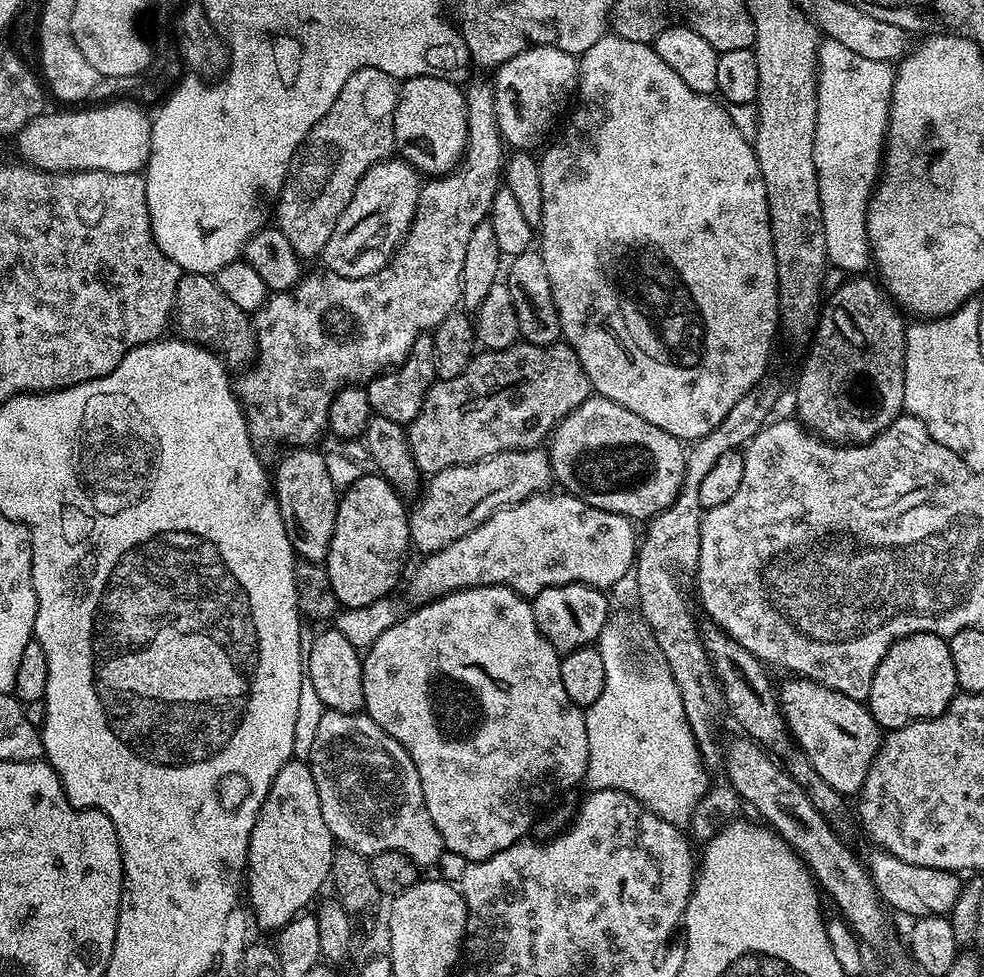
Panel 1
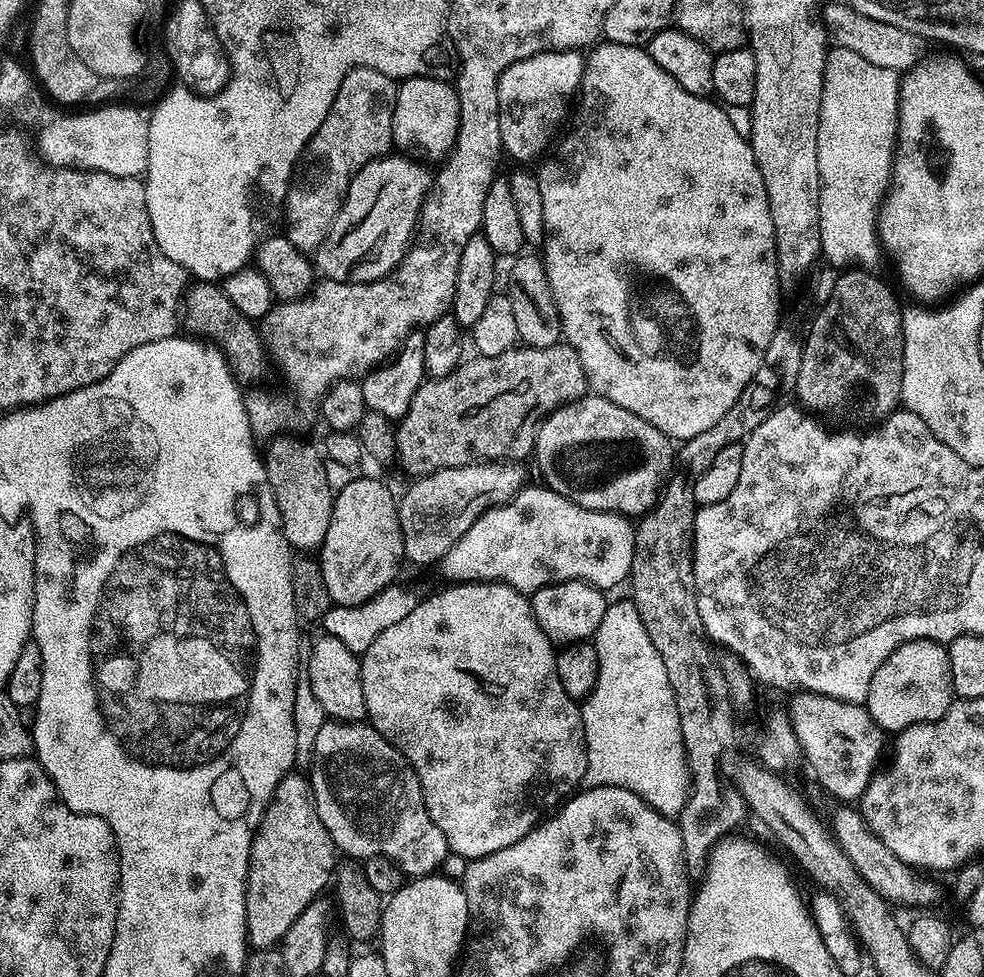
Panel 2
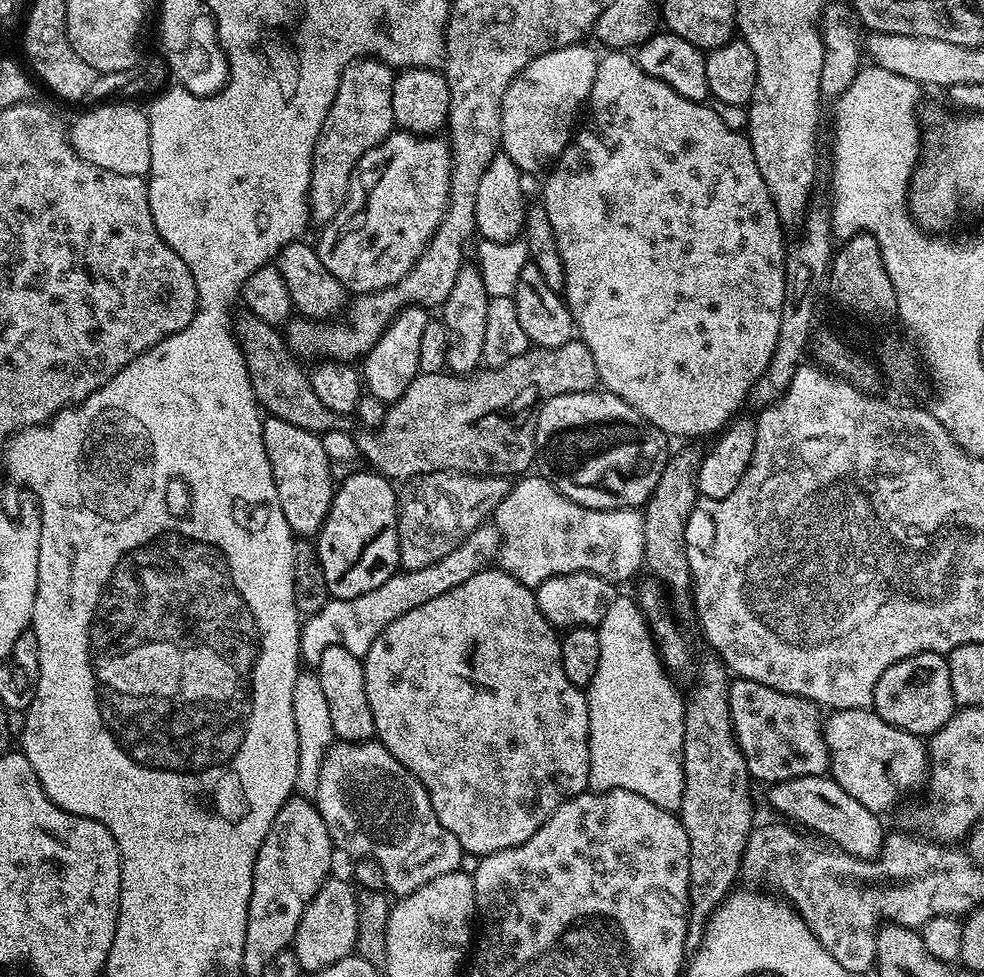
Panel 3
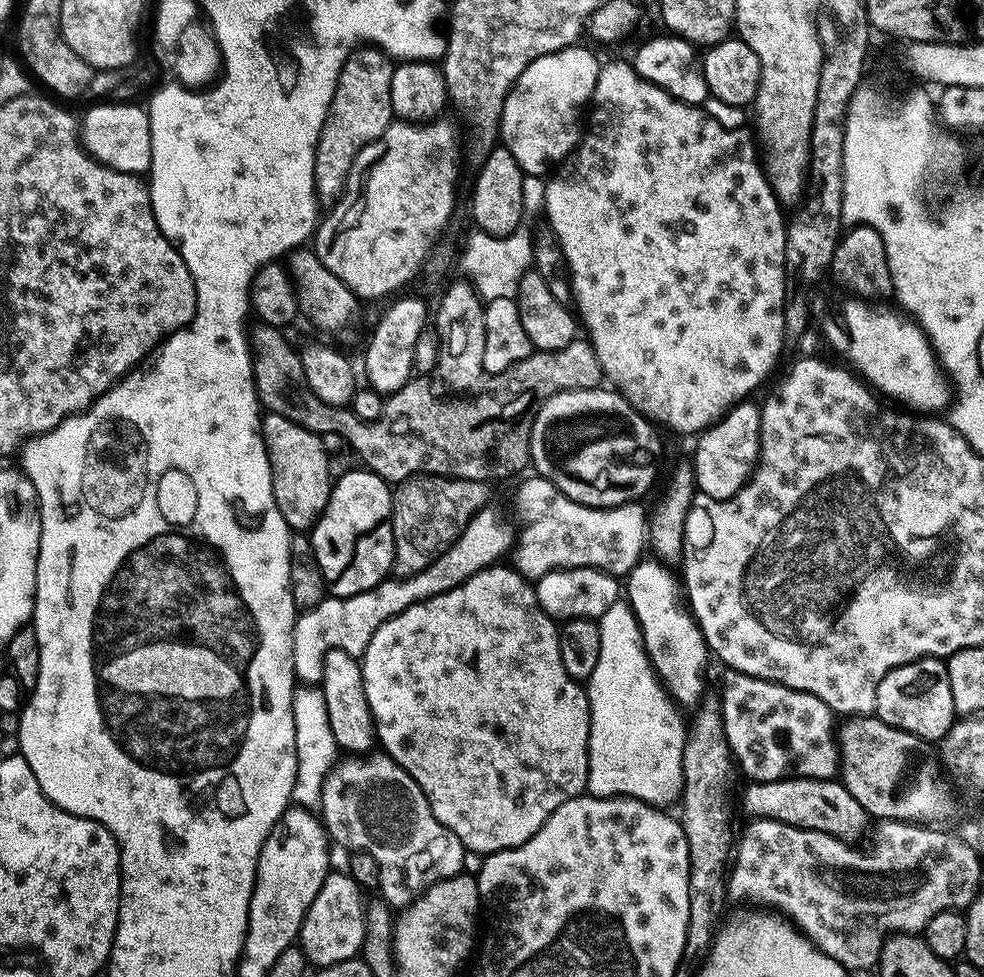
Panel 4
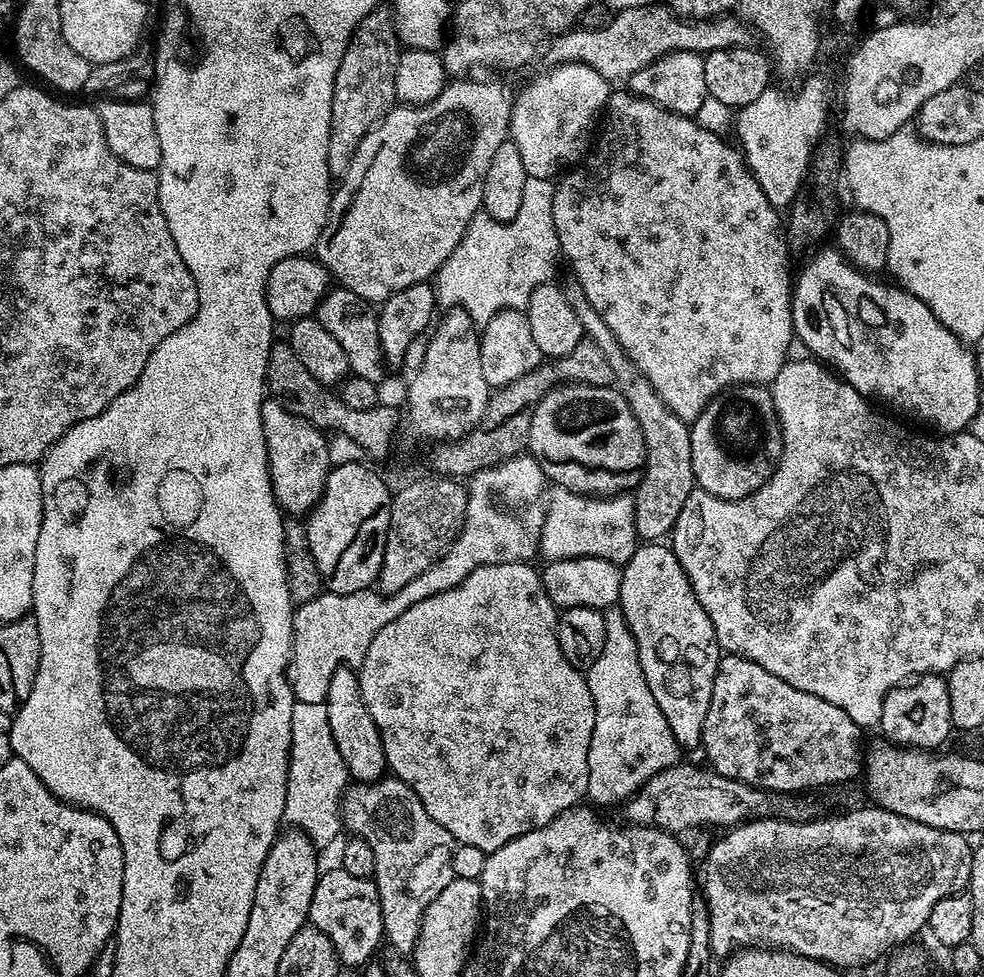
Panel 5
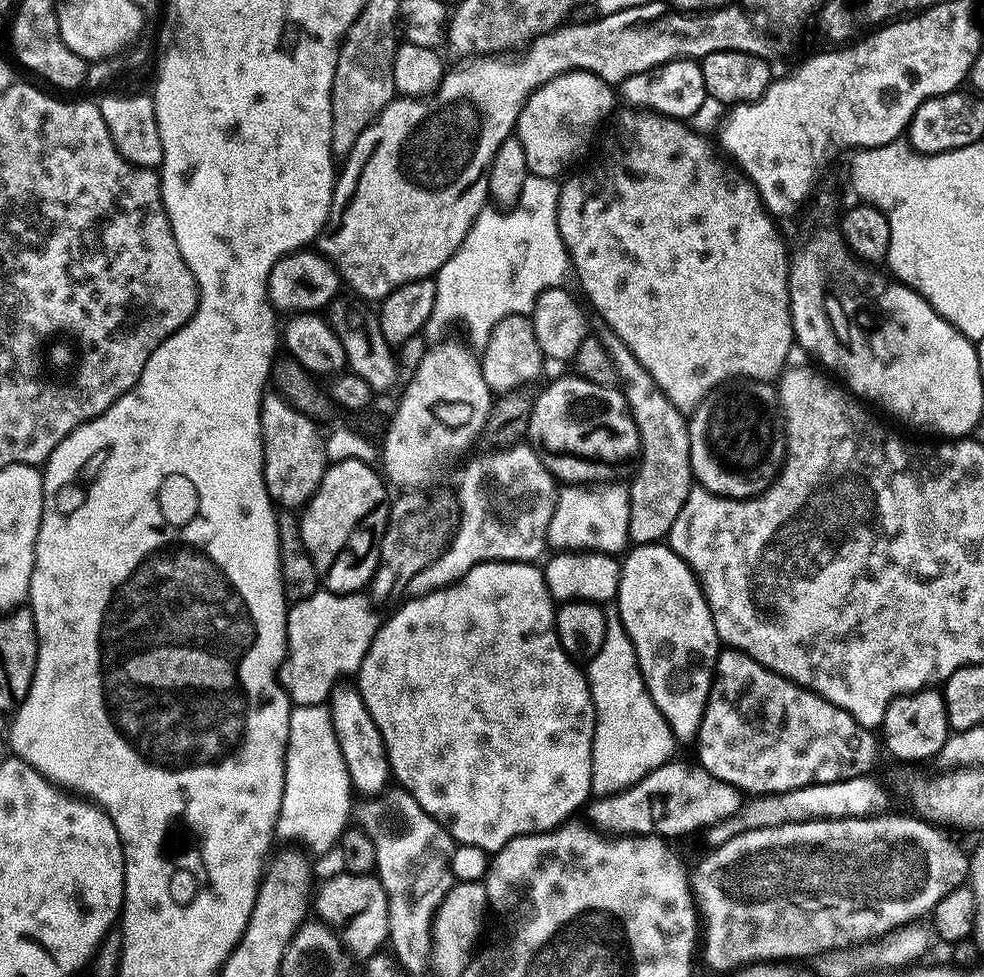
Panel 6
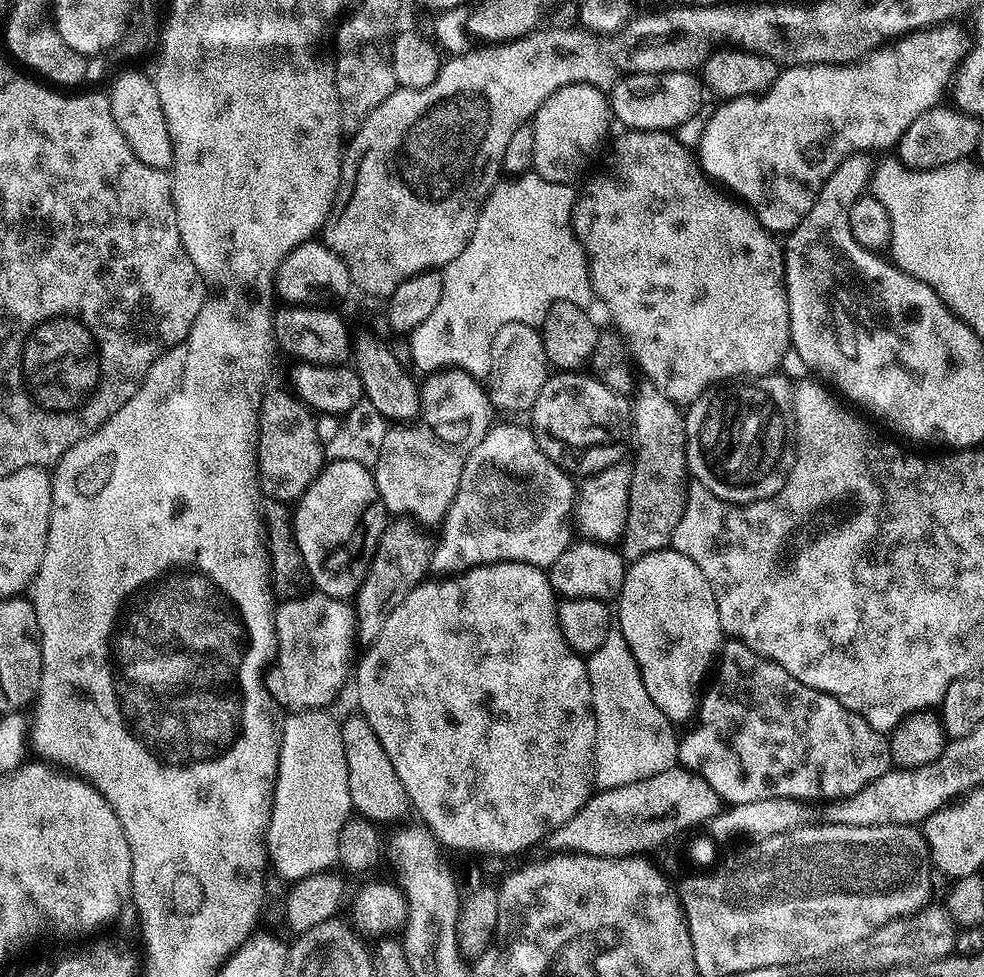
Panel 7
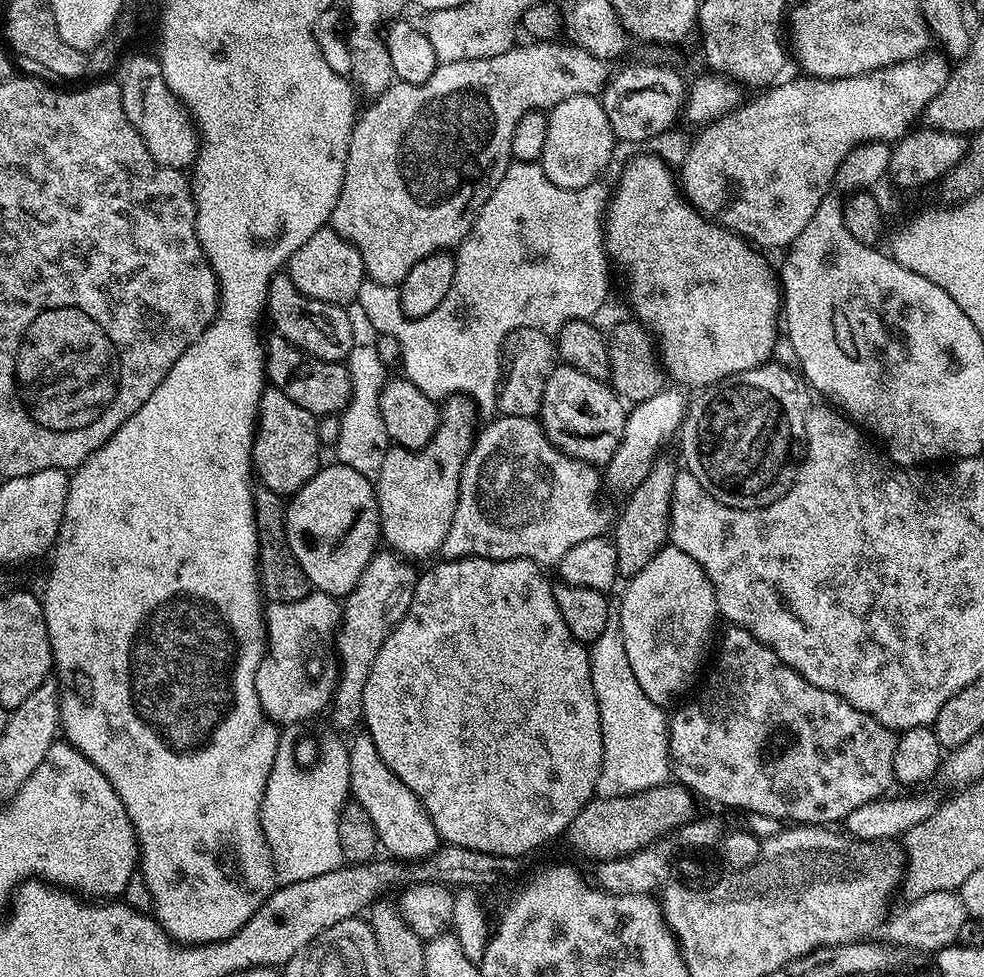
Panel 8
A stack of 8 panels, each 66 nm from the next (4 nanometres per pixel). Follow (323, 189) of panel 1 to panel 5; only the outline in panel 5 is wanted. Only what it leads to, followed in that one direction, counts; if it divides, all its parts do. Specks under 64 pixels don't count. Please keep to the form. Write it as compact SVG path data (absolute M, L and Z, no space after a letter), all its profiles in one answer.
M376 7L353 32L352 40L342 54L338 74L334 78L328 143L328 170L333 177L339 178L346 174L362 138L366 138L368 131L376 127L397 103L394 74L401 51L394 27L394 16L387 7Z

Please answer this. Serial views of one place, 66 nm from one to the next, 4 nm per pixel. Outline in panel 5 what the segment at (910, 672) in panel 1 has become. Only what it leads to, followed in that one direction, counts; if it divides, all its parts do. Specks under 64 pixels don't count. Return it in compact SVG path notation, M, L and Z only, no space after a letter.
M925 674L892 689L882 702L878 728L879 731L884 731L883 739L893 744L921 750L939 749L939 744L954 732L945 677L940 674Z

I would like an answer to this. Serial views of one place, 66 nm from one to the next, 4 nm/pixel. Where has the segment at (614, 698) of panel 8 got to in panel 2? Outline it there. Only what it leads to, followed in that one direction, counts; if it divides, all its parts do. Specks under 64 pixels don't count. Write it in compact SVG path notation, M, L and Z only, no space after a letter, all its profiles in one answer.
M631 598L612 600L602 622L598 626L594 643L598 650L598 682L594 690L582 701L580 713L584 723L586 742L586 774L584 788L618 786L638 794L654 810L669 818L679 817L688 801L690 777L688 760L684 756L682 726L678 722L678 706L674 702L674 690L670 678L666 678L666 666L662 654L654 648L646 626L638 614L638 606Z

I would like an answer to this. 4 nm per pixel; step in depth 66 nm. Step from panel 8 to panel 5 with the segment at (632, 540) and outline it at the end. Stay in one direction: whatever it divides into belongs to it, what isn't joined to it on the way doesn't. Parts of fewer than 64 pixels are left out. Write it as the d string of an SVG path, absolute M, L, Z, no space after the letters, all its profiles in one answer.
M578 286L569 287L566 290L566 302L571 310L577 315L578 322L582 325L585 337L605 355L610 370L614 372L613 387L616 392L622 394L631 408L631 413L638 421L639 429L642 430L643 442L647 448L647 456L641 479L633 493L635 502L634 524L635 532L639 539L646 542L654 542L663 539L671 533L677 522L678 514L685 506L686 498L695 489L695 476L692 462L692 435L689 425L677 415L672 414L661 396L657 394L650 382L629 358L618 338L610 326L602 320L585 292Z

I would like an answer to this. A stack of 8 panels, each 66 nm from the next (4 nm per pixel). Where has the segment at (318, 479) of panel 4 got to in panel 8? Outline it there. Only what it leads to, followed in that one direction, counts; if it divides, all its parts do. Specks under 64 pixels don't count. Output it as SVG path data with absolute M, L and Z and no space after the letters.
M271 386L265 387L260 399L260 415L256 422L256 437L252 440L254 476L263 487L276 492L280 497L290 498L299 488L306 486L306 482L310 482L310 478L314 478L316 472L320 471L322 467L320 432L316 429L316 424L318 424L317 417L312 416L306 410L302 410L302 406L298 406L298 402L290 402L290 398L286 398L286 394L282 394L282 390Z

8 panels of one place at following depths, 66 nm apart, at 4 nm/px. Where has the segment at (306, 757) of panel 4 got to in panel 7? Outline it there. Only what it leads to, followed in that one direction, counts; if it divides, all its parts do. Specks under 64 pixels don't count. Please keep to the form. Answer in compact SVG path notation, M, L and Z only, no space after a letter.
M305 708L285 715L282 720L280 761L266 837L266 855L271 871L280 876L299 878L309 876L311 872L329 871L338 861L338 830L342 830L344 821L354 812L348 785L346 750L342 746L341 721L335 720L330 713L322 708Z

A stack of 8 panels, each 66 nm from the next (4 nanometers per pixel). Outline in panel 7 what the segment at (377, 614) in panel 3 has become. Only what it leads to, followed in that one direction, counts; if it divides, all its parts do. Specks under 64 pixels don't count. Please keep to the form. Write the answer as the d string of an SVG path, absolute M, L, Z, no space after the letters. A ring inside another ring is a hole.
M493 423L486 438L474 446L462 470L458 494L442 521L440 541L435 541L432 550L431 571L443 578L475 568L477 564L511 562L532 564L545 570L551 568L558 554L573 543L574 528L570 521L578 499L577 481L572 481L556 464L559 463L540 449L531 427ZM313 591L311 594L296 596L292 599L285 599L279 607L275 609L276 614L276 655L266 672L266 683L268 685L268 692L272 699L276 701L277 705L284 710L303 710L305 708L322 708L327 709L328 704L332 704L336 700L336 695L344 688L344 683L349 683L350 673L354 668L354 656L352 660L352 647L357 647L358 637L356 634L356 610L355 607L348 600L339 600L333 596L323 596L321 592Z

